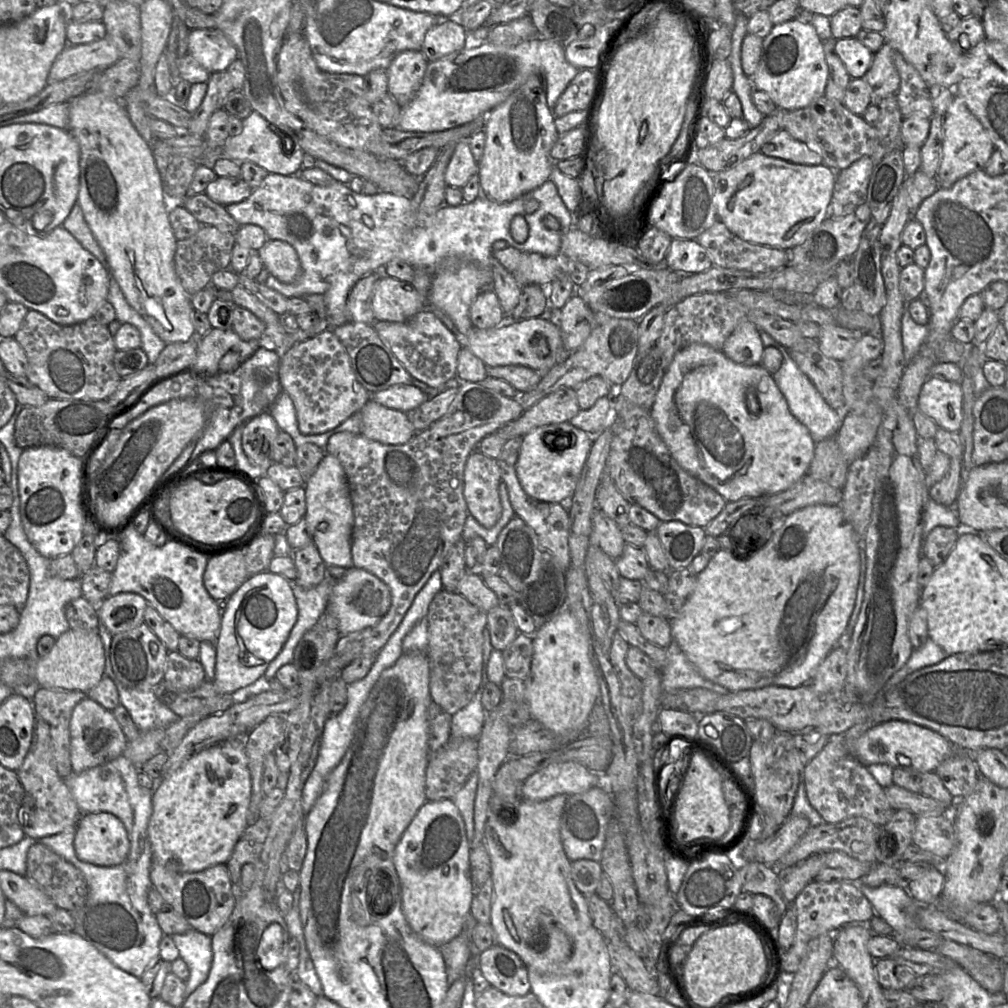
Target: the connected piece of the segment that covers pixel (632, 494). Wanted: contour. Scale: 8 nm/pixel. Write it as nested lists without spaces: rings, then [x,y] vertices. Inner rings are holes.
[[[634,406],[623,415],[617,415],[612,433],[606,468],[617,489],[630,504],[641,506],[661,522],[680,521],[686,525],[703,528],[723,510],[727,501],[716,490],[684,470],[672,457],[656,430],[650,409]]]

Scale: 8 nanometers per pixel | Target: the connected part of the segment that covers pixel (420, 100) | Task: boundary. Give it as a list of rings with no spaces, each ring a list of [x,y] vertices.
[[[538,38],[516,46],[485,42],[470,45],[449,56],[428,62],[415,96],[401,108],[397,129],[406,132],[440,132],[470,123],[505,101],[530,75],[540,74],[547,84],[547,104],[551,110],[580,70],[565,58],[561,44]]]

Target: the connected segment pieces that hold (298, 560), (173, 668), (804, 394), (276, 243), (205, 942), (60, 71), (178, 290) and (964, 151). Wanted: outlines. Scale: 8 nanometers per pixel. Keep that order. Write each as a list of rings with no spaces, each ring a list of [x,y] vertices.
[[[313,542],[294,551],[293,559],[297,570],[295,581],[303,588],[311,589],[325,578],[327,565]]]
[[[169,651],[164,681],[180,691],[188,691],[205,681],[205,671],[199,660],[188,659],[178,651]]]
[[[759,330],[760,338],[764,347],[776,347],[783,356],[783,362],[773,375],[774,380],[783,393],[791,413],[808,428],[815,443],[835,436],[843,421],[842,411],[831,408],[821,396],[811,380],[798,368],[796,363],[790,358],[786,347],[778,343],[767,332]]]
[[[268,240],[257,251],[264,267],[280,282],[292,284],[298,282],[303,274],[300,259],[295,249],[281,240]]]
[[[191,930],[184,934],[171,935],[181,958],[189,969],[189,978],[185,982],[185,997],[192,994],[209,975],[213,952],[211,936]]]
[[[109,37],[90,44],[68,44],[54,61],[48,83],[92,70],[104,70],[120,59],[116,45]]]
[[[98,90],[85,92],[68,102],[69,105],[69,132],[75,137],[80,146],[80,189],[77,202],[80,204],[86,223],[93,236],[102,248],[113,276],[121,288],[127,302],[150,324],[154,332],[167,344],[187,342],[195,333],[192,323],[191,296],[183,288],[175,271],[174,256],[178,240],[174,236],[169,221],[170,203],[165,195],[163,182],[156,167],[151,145],[138,133],[130,120],[123,102],[110,97]]]
[[[955,95],[944,116],[942,160],[936,176],[939,187],[951,187],[966,175],[985,169],[994,150],[995,146],[981,122],[971,113],[964,100]]]

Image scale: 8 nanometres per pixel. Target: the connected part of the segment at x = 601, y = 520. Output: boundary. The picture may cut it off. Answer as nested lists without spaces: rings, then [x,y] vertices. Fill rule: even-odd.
[[[597,509],[592,517],[592,540],[613,560],[618,559],[626,542],[618,525]]]

